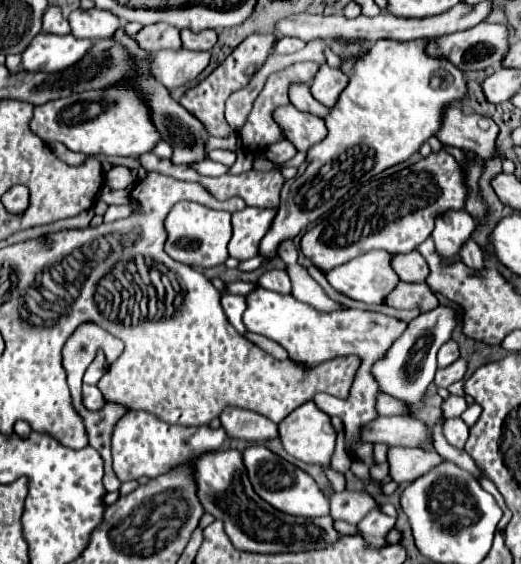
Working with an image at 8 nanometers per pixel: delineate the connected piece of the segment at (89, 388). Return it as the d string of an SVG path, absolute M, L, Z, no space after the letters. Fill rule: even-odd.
M83 385L83 405L87 405L87 409L93 409L93 411L105 405L105 399L95 385Z

